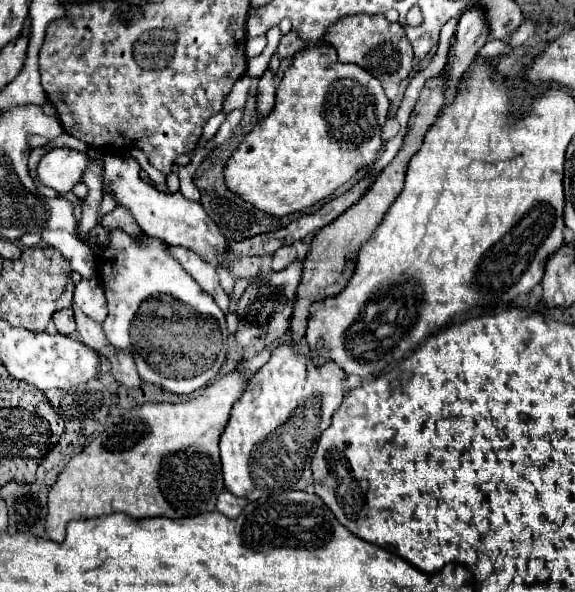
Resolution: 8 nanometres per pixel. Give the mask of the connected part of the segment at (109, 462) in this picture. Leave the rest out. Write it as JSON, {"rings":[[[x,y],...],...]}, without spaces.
{"rings":[[[232,370],[192,400],[180,404],[142,404],[124,412],[120,424],[112,432],[102,432],[74,456],[50,488],[48,538],[62,542],[68,522],[112,512],[126,512],[132,518],[186,518],[212,512],[218,494],[224,490],[218,442],[228,424],[230,410],[246,386],[248,378]]]}

